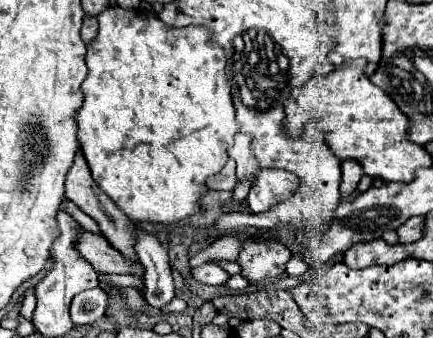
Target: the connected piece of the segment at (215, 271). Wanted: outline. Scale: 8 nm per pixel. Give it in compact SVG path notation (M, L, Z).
M205 263L191 269L191 277L197 283L205 283L205 285L223 285L225 279L229 279L229 275L215 263Z

